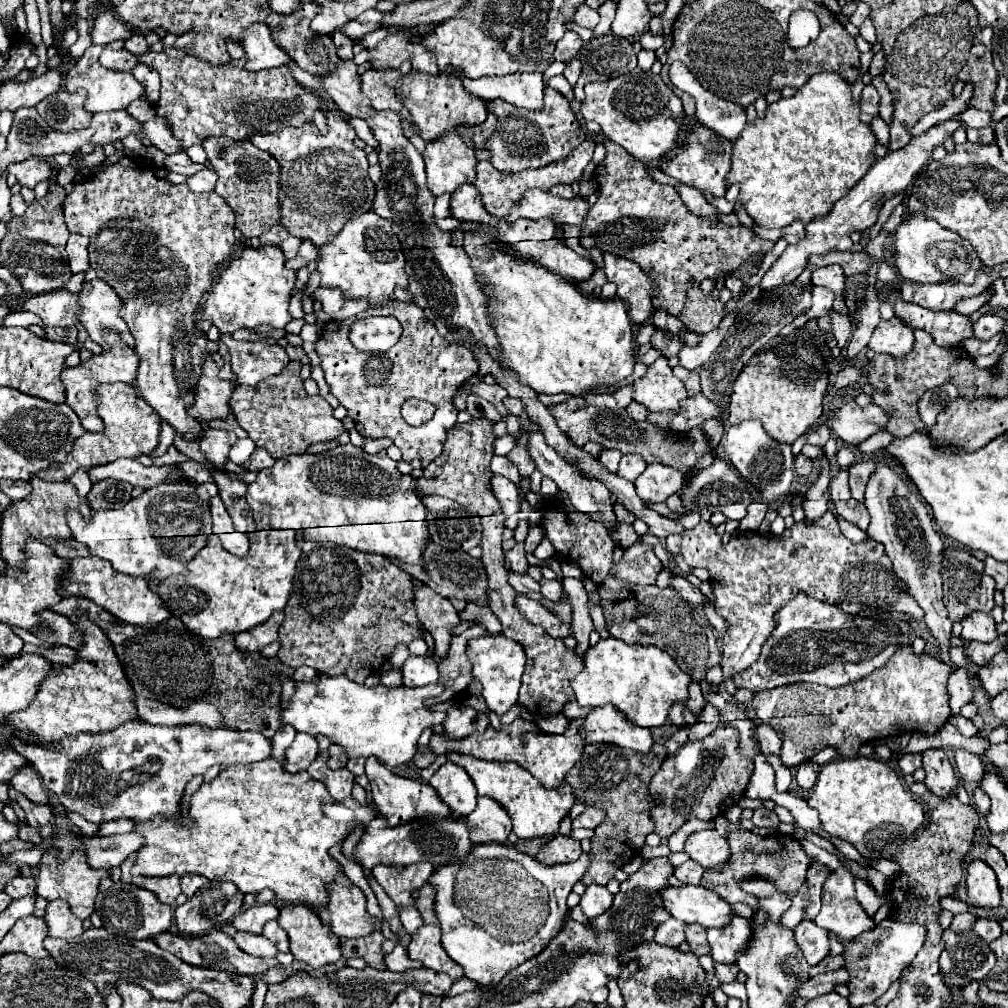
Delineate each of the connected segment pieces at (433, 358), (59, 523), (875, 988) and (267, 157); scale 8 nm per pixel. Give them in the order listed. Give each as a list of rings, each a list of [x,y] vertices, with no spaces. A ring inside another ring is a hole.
[[[398,300],[380,310],[364,310],[358,316],[344,320],[338,332],[322,332],[316,340],[316,352],[322,360],[320,366],[330,392],[348,410],[348,416],[354,418],[356,430],[368,438],[390,438],[402,450],[402,460],[406,460],[412,468],[426,468],[442,454],[446,434],[456,424],[458,414],[452,400],[466,380],[478,372],[478,362],[472,350],[448,344],[420,306]],[[368,316],[394,316],[404,328],[400,340],[384,354],[360,352],[348,338],[350,326]],[[406,398],[420,398],[434,404],[434,418],[422,426],[406,424],[400,416],[400,406]]]
[[[32,478],[32,494],[20,502],[12,502],[8,512],[4,512],[2,516],[2,552],[4,552],[4,560],[16,568],[22,570],[24,562],[28,558],[24,546],[30,540],[46,540],[46,538],[54,538],[60,542],[70,542],[72,532],[66,524],[66,512],[68,510],[78,510],[86,522],[92,520],[90,516],[90,508],[88,502],[82,500],[76,492],[76,488],[70,482],[44,482],[40,478]]]
[[[882,920],[874,930],[860,934],[856,940],[852,940],[846,950],[844,950],[844,958],[846,958],[846,970],[850,972],[850,1004],[852,1006],[864,1006],[870,1002],[876,1002],[886,990],[888,986],[900,978],[902,970],[908,968],[908,964],[912,964],[914,956],[918,954],[918,950],[924,946],[926,940],[926,930],[922,924],[906,924],[906,922],[898,922],[898,920]]]
[[[214,136],[204,140],[204,150],[208,154],[208,162],[216,170],[218,184],[216,184],[216,194],[220,194],[228,206],[234,210],[236,216],[236,228],[244,234],[246,240],[254,236],[262,236],[266,228],[280,224],[282,212],[280,212],[280,200],[278,200],[278,190],[280,190],[280,164],[278,160],[254,144],[246,142],[236,142],[228,140],[226,136]]]

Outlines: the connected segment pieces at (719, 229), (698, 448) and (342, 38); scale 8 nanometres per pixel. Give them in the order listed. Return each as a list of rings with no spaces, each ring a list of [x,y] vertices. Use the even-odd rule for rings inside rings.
[[[606,140],[606,158],[596,166],[592,180],[598,188],[598,200],[590,208],[586,220],[580,224],[582,236],[580,244],[584,248],[600,248],[616,256],[626,256],[628,260],[640,264],[656,280],[660,292],[656,292],[656,308],[678,316],[686,304],[690,286],[710,278],[718,280],[720,270],[734,272],[752,254],[766,254],[772,250],[774,242],[758,238],[746,226],[727,226],[718,222],[710,224],[690,210],[686,210],[676,188],[660,184],[650,178],[638,160],[632,160],[624,148],[616,142]]]
[[[588,394],[584,398],[568,398],[562,404],[548,406],[552,416],[556,418],[560,430],[564,430],[578,446],[586,442],[598,442],[604,448],[616,448],[622,454],[640,454],[646,462],[660,462],[678,468],[680,472],[690,472],[696,468],[702,454],[708,452],[708,438],[702,426],[692,428],[690,432],[670,434],[662,428],[656,428],[652,422],[636,422],[628,416],[624,408],[620,408],[612,394]]]
[[[334,32],[332,34],[332,40],[336,44],[336,50],[338,50],[338,56],[342,56],[342,60],[350,60],[352,58],[352,38],[348,38],[344,32]]]

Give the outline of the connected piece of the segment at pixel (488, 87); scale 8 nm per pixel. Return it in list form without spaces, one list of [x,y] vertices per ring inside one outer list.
[[[450,68],[450,74],[458,76],[466,92],[472,92],[474,96],[482,100],[494,100],[502,98],[518,108],[536,110],[542,108],[542,94],[544,94],[544,82],[542,74],[528,74],[528,72],[516,72],[506,76],[483,76],[478,79],[469,79],[464,74]]]

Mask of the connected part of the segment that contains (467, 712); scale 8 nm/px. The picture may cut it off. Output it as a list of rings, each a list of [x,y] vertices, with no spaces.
[[[470,706],[450,708],[442,726],[450,740],[458,740],[474,732],[484,732],[484,728],[488,728],[488,716],[484,712],[476,712]]]

